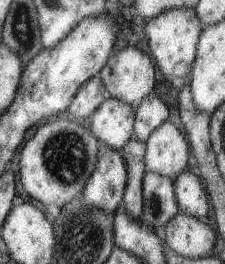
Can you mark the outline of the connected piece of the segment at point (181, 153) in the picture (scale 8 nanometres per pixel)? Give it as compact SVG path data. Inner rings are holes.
M175 119L163 121L157 129L151 131L144 145L146 171L173 181L181 171L187 170L189 147Z

